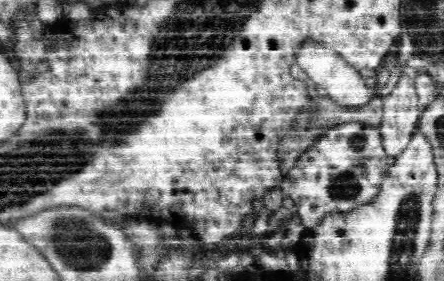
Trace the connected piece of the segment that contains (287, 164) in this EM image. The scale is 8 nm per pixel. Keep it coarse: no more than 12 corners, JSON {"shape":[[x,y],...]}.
{"shape":[[308,97],[276,147],[282,181],[342,123],[380,123],[382,97],[362,107]]}

